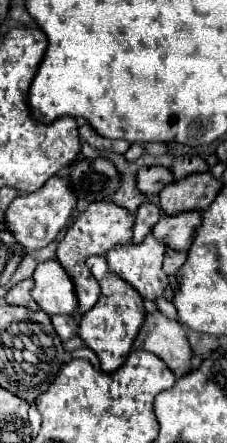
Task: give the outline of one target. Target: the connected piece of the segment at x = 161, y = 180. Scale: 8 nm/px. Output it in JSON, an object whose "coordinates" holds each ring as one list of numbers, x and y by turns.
{"coordinates":[[145,166,137,172,137,188,143,194,159,194,173,180,173,172,165,166]]}

